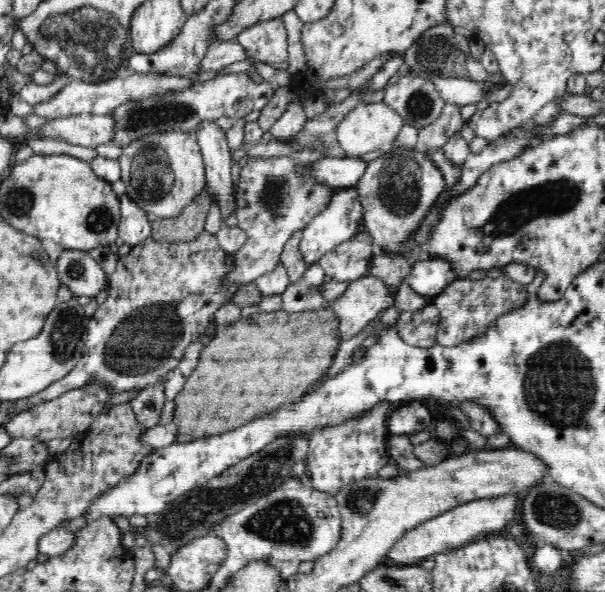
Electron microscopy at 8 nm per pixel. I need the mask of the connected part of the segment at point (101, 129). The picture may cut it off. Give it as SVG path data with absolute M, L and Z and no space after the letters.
M81 114L55 118L36 128L40 137L60 137L71 145L92 147L109 143L113 139L114 119L109 114Z

